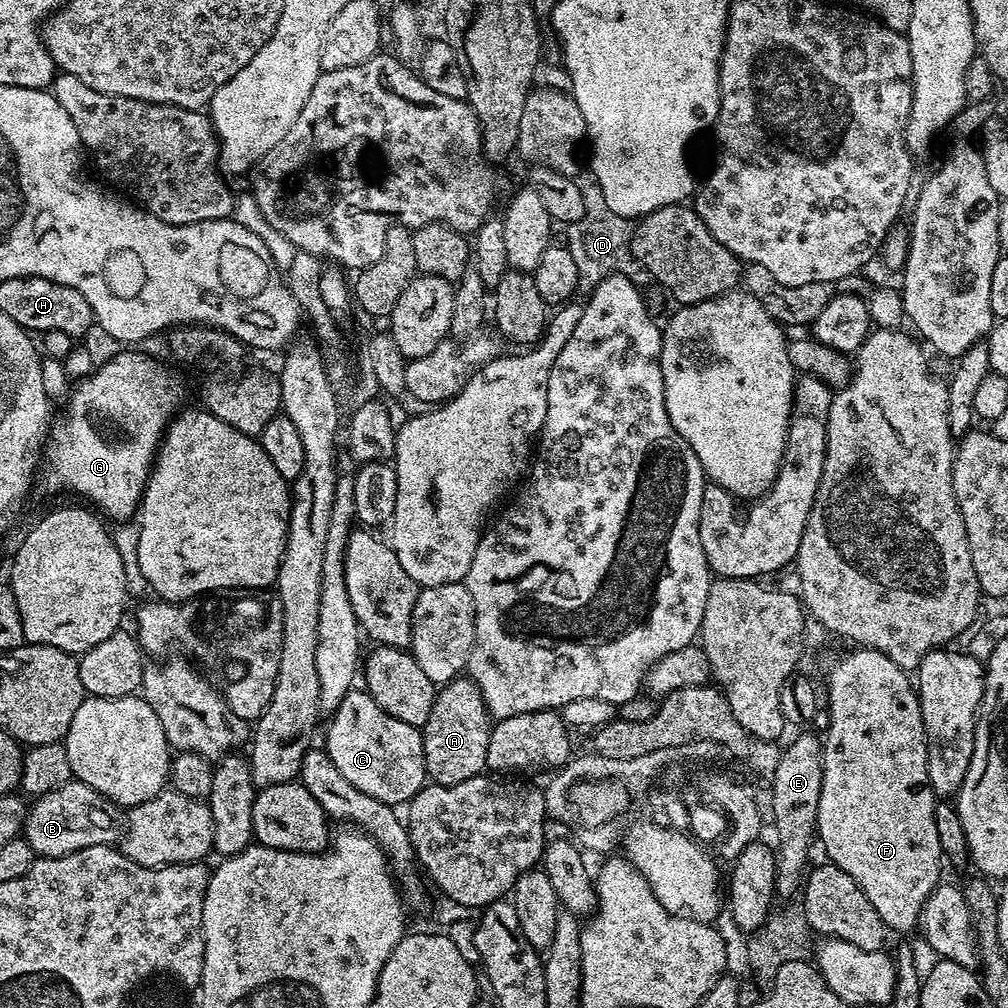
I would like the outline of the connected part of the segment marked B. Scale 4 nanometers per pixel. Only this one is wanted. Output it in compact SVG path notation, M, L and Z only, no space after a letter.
M73 778L66 782L66 786L35 797L27 805L22 836L40 858L65 856L86 850L86 846L112 846L118 840L118 824L116 828L111 810L109 801L81 780Z

